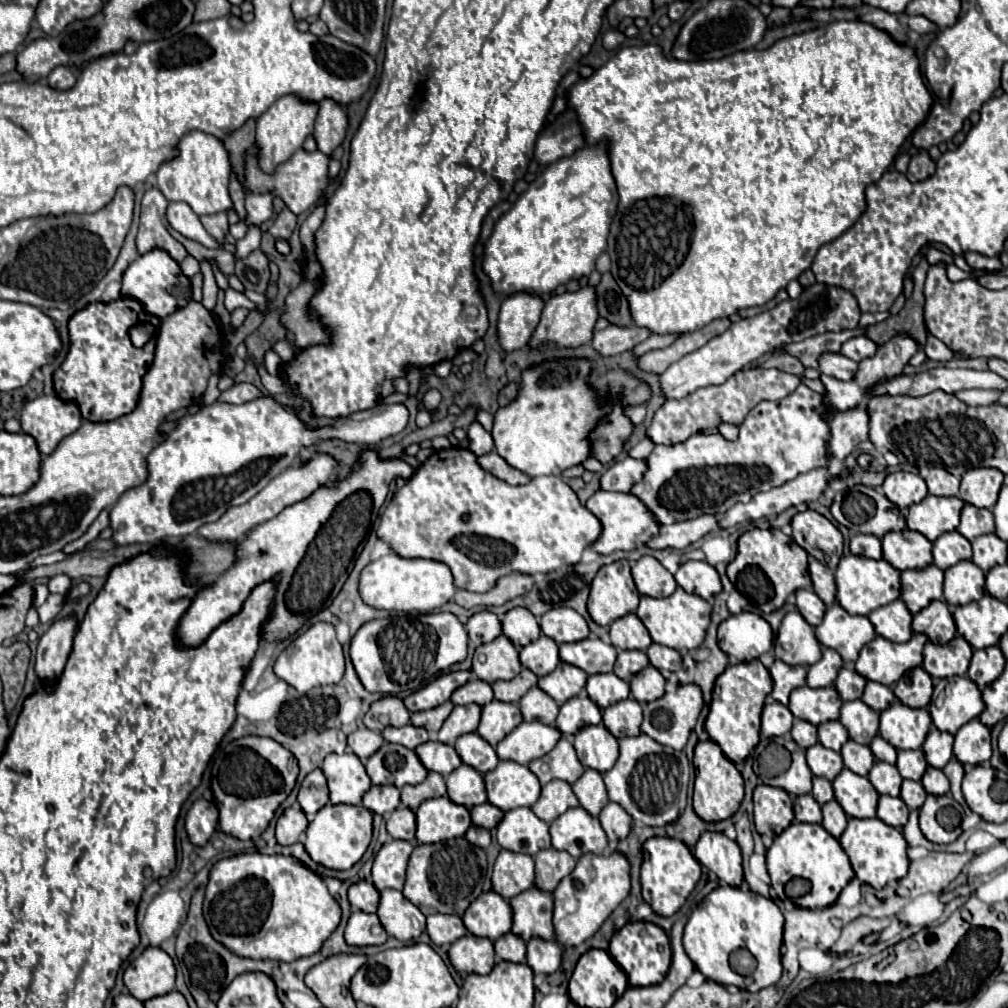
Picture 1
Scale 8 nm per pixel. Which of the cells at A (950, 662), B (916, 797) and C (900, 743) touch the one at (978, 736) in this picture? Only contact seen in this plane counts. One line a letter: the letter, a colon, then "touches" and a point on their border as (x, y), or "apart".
A: apart
B: apart
C: apart

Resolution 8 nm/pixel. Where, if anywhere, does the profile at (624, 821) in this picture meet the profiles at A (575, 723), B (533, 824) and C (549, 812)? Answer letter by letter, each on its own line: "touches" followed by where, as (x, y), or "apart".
A: apart
B: apart
C: apart

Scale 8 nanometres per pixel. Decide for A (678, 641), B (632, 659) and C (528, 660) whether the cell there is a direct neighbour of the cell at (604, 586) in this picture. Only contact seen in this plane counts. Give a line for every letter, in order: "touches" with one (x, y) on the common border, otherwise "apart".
A: touches (638, 604)
B: apart
C: apart

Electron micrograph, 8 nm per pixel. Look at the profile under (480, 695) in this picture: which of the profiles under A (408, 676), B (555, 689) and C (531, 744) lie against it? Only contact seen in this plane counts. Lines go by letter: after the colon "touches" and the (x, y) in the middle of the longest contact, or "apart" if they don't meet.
A: apart
B: apart
C: apart

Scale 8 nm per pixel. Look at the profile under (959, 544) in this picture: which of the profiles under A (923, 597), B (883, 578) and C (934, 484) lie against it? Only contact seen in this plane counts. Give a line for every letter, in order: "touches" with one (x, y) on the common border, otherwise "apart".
A: touches (938, 567)
B: apart
C: apart

